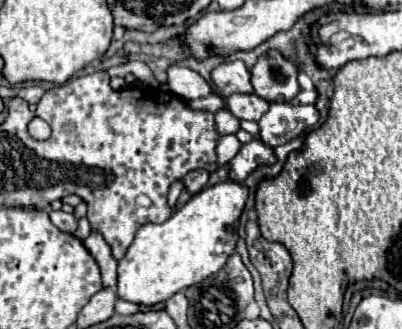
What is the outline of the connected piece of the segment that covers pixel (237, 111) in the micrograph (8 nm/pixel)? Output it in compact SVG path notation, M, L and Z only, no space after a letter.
M232 95L226 101L228 109L232 111L232 115L236 115L238 119L250 119L250 121L258 121L266 111L268 111L268 101L264 101L262 97L256 95Z

